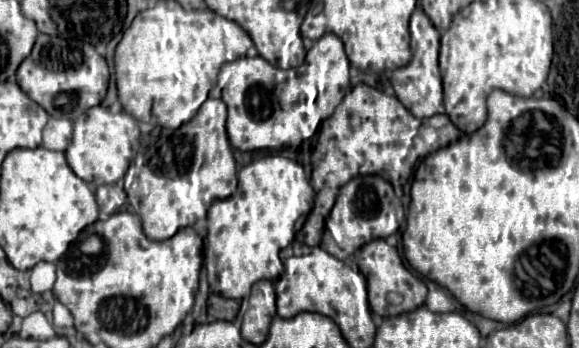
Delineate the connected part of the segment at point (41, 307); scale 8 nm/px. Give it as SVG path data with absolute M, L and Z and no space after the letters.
M51 289L50 291L44 291L44 293L34 293L34 297L36 297L36 303L38 303L38 309L36 309L36 311L44 313L44 317L46 317L50 323L53 323L52 309L57 300Z

